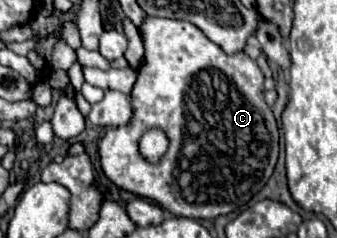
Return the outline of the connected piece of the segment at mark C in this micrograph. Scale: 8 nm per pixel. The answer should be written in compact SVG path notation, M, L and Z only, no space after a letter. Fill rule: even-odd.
M145 18L143 26L141 26L141 38L143 38L143 44L145 44L145 60L139 68L139 76L137 76L137 82L131 90L131 104L133 104L133 116L129 120L129 124L121 126L121 128L109 128L105 132L105 136L101 138L99 142L99 160L101 160L101 168L105 172L105 176L119 188L139 196L139 198L145 198L145 200L151 200L155 202L157 206L161 206L163 210L171 212L173 216L187 216L187 218L197 218L197 220L213 220L217 216L223 216L223 214L229 214L233 212L235 208L243 208L245 204L251 202L251 198L267 184L269 176L273 174L273 168L275 168L275 162L277 162L277 154L279 154L279 132L277 132L277 122L273 118L273 112L271 108L265 104L263 100L263 72L259 70L257 62L251 60L245 52L237 52L237 54L225 54L215 42L211 42L199 28L195 28L195 24L191 22L183 22L183 20L169 20L169 18ZM151 128L161 128L167 138L171 140L167 152L163 154L163 158L157 162L157 164L151 164L147 162L141 152L139 152L139 138L151 130Z

